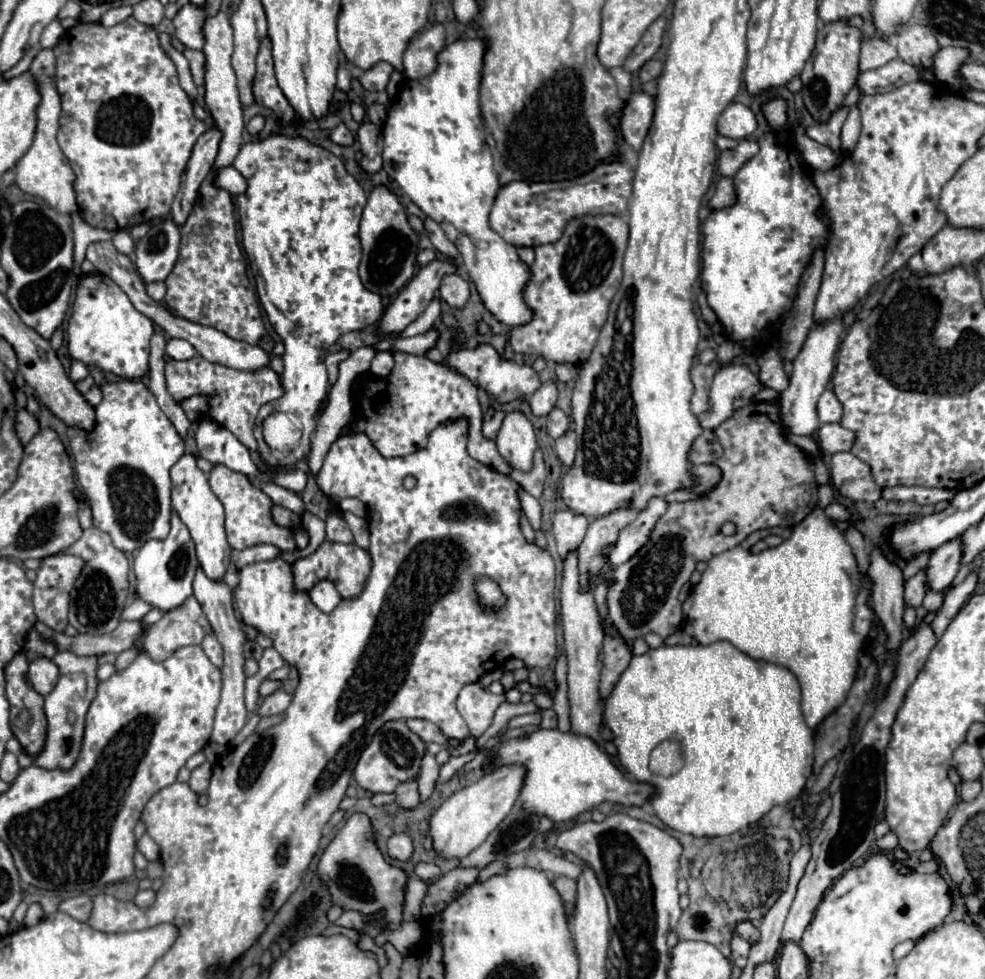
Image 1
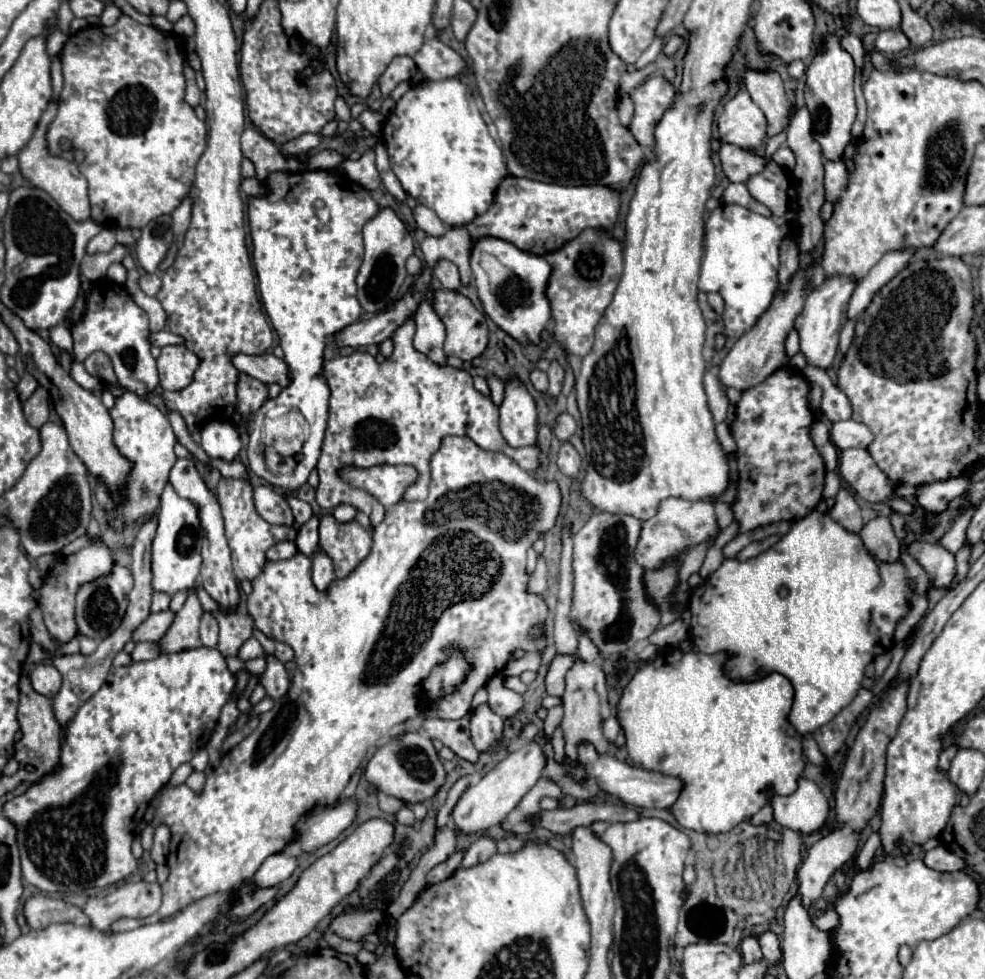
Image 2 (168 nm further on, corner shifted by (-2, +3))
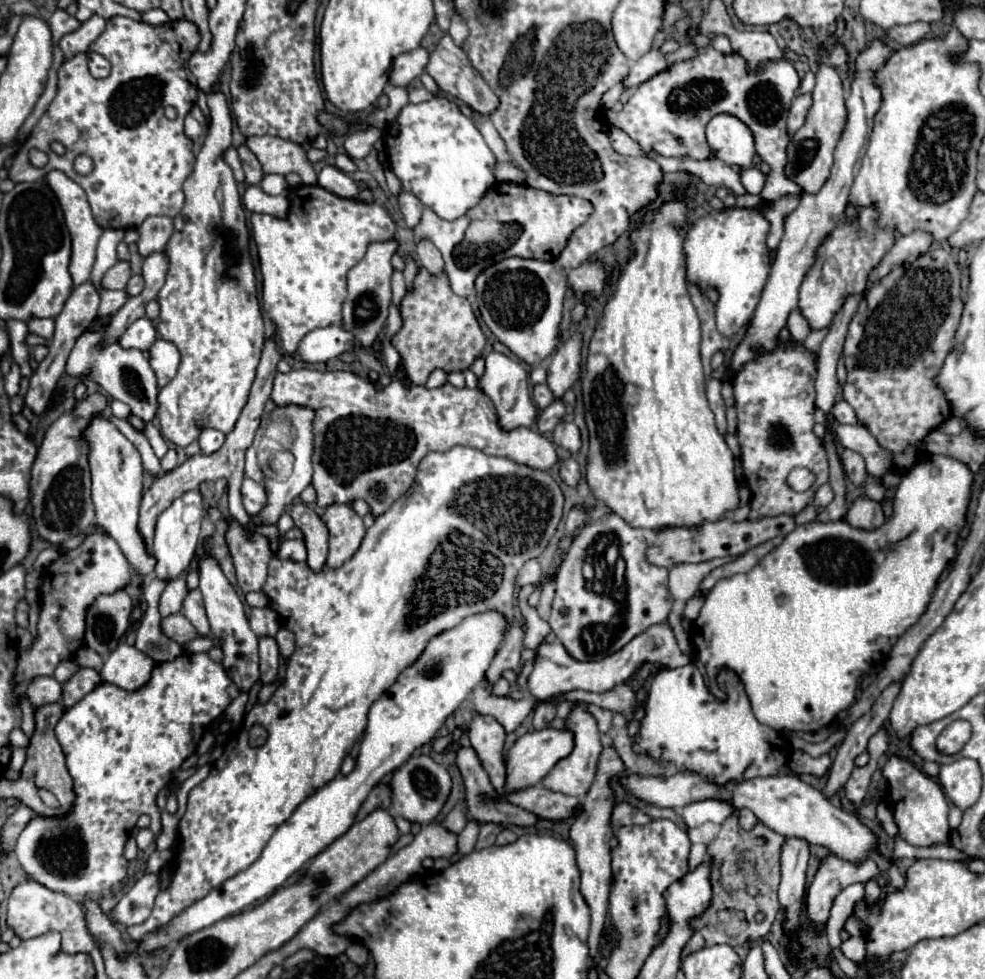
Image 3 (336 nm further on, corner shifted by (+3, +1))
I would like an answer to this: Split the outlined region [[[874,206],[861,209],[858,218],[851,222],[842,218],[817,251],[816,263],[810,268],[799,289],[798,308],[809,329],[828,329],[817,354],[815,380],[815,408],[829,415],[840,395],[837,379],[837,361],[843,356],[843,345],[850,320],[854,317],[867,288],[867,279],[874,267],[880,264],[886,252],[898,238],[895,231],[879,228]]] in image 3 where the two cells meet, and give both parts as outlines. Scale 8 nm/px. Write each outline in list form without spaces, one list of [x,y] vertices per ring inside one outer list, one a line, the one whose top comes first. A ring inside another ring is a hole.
[[[874,206],[861,209],[858,218],[851,222],[842,218],[817,251],[816,263],[810,268],[799,289],[798,308],[809,329],[818,331],[831,327],[842,304],[857,292],[865,292],[867,279],[874,267],[880,264],[886,252],[898,238],[895,231],[879,228]]]
[[[865,292],[850,294],[842,308],[836,312],[832,325],[817,354],[817,377],[815,380],[815,408],[829,415],[840,395],[837,379],[837,361],[843,356],[843,345],[850,320],[854,317]]]

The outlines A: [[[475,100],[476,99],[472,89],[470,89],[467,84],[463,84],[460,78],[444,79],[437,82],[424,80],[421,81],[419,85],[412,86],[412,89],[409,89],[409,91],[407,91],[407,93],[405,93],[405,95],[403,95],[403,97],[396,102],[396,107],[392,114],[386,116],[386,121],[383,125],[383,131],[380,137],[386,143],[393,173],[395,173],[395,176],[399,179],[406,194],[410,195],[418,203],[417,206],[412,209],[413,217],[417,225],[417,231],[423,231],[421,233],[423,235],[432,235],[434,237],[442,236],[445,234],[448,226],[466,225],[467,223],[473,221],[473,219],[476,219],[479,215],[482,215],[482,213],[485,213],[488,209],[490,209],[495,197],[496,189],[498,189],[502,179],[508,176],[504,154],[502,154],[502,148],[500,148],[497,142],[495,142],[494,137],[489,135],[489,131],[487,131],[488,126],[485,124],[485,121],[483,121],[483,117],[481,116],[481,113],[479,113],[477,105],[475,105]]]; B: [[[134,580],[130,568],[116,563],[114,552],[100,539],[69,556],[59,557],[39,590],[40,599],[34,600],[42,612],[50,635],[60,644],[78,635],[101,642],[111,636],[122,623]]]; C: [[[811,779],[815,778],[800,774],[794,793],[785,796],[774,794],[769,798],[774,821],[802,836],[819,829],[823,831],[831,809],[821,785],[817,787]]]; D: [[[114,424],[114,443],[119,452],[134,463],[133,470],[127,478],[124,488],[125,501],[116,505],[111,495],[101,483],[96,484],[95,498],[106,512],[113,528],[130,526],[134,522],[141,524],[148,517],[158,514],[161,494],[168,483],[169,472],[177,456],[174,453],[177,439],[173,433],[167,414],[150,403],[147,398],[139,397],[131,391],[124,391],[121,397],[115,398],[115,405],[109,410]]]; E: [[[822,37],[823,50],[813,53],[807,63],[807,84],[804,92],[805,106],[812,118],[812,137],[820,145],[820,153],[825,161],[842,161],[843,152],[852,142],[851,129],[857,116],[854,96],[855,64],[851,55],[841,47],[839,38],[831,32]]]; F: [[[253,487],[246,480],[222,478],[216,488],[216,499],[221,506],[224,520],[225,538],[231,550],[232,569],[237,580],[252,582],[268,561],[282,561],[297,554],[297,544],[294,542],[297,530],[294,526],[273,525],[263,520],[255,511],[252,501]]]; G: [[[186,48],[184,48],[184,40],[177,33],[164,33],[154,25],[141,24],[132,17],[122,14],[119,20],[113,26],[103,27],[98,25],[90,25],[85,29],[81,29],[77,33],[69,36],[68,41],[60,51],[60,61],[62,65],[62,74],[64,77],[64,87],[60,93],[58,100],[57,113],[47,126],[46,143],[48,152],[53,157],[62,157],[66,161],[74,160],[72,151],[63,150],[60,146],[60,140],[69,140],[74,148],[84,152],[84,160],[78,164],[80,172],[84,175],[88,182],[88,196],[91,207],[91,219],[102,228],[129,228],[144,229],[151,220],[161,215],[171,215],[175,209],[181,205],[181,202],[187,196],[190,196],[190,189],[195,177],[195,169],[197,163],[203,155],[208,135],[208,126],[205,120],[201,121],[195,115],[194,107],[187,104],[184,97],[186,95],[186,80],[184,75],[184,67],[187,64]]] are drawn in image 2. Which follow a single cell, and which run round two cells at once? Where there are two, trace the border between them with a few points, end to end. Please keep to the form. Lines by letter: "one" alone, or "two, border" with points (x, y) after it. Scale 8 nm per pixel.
A: two, border (418, 204), (428, 206), (447, 226)
B: two, border (116, 563), (107, 576), (87, 582), (77, 590), (75, 623), (78, 634)
C: one
D: one
E: one
F: two, border (293, 541), (282, 540), (273, 544), (265, 554), (268, 560)
G: one

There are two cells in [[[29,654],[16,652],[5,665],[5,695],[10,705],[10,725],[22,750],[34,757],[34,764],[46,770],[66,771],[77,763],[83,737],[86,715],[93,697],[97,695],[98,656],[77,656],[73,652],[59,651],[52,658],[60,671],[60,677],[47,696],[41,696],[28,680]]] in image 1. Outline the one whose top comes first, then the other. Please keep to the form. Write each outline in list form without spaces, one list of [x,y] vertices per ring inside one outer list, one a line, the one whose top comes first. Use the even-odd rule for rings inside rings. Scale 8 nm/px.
[[[19,651],[5,665],[5,695],[10,705],[11,730],[20,743],[22,750],[30,754],[31,757],[35,757],[38,756],[45,744],[47,720],[44,714],[44,697],[37,693],[33,685],[31,685],[30,680],[28,680],[29,658],[29,654]]]
[[[59,651],[52,658],[60,671],[60,677],[53,690],[44,696],[44,714],[47,720],[45,744],[34,764],[46,770],[66,771],[77,763],[83,737],[85,735],[86,715],[93,697],[97,695],[98,656],[77,656],[73,652]]]

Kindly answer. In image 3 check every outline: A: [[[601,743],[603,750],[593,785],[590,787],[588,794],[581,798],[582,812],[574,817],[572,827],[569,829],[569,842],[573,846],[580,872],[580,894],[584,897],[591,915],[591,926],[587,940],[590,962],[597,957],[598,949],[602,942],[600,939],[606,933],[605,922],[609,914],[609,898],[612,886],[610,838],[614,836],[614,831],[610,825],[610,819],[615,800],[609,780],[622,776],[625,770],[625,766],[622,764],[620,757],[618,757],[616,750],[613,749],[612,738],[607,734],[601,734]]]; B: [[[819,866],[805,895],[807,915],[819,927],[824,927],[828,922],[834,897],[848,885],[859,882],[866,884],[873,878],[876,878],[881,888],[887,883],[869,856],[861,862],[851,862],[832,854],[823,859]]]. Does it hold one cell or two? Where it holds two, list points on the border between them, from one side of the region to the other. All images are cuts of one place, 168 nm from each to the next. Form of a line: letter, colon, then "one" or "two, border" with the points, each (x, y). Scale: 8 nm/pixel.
A: one
B: one

